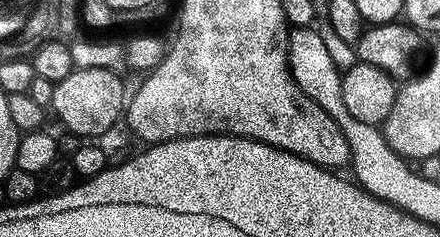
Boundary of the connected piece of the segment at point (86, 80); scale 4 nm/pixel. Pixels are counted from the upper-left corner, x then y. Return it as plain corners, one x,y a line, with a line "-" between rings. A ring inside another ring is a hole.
74,67
73,72
67,74
67,78
63,78
62,81
59,81
57,83
54,83
52,85
51,90
53,90
53,108
51,104
51,112
53,115
53,112
55,115
58,116
59,119
62,120
63,123
65,123
65,128
69,132
74,132
77,136
83,136
79,138
96,138
103,134
105,130
110,130
113,125
116,125
118,121
122,119
123,113
127,107
127,88
125,92
125,84
123,81
120,80
119,77
117,77
118,73
114,71
112,68
105,68
105,69
81,69

